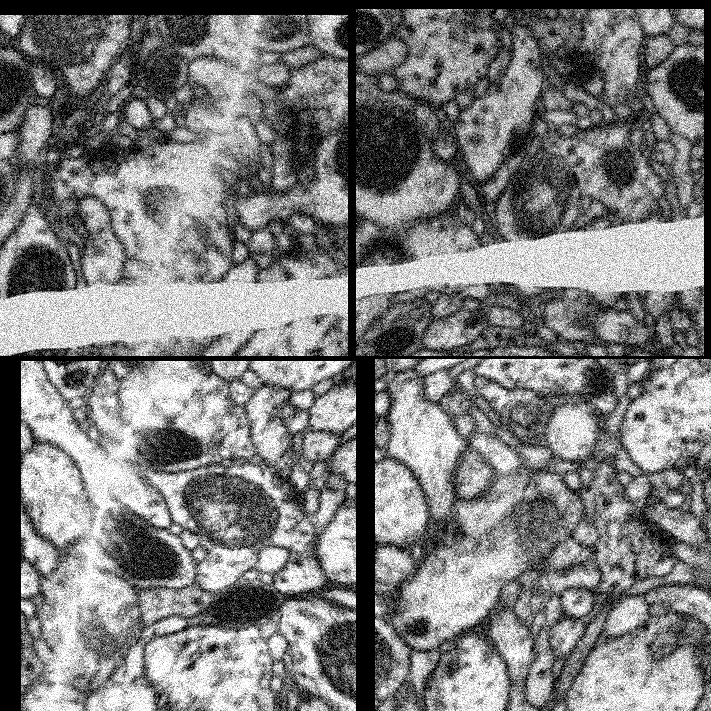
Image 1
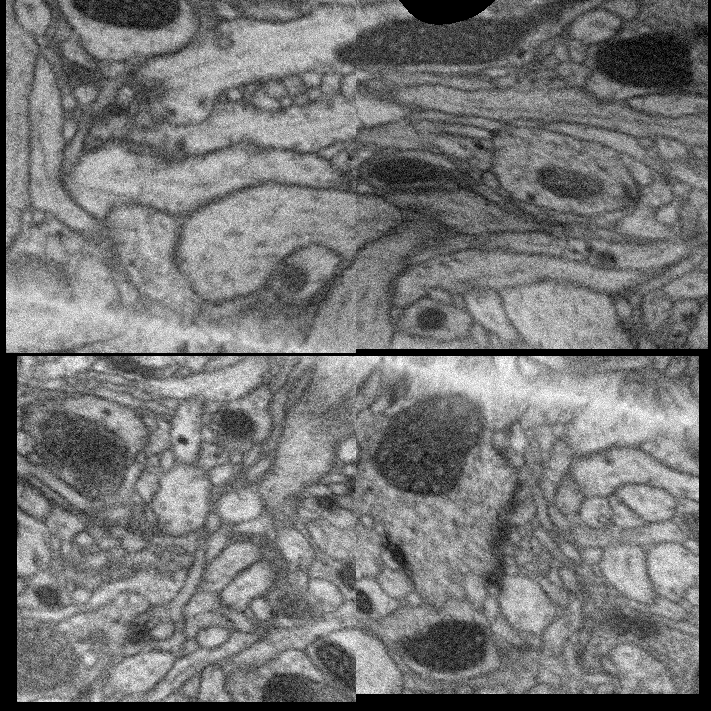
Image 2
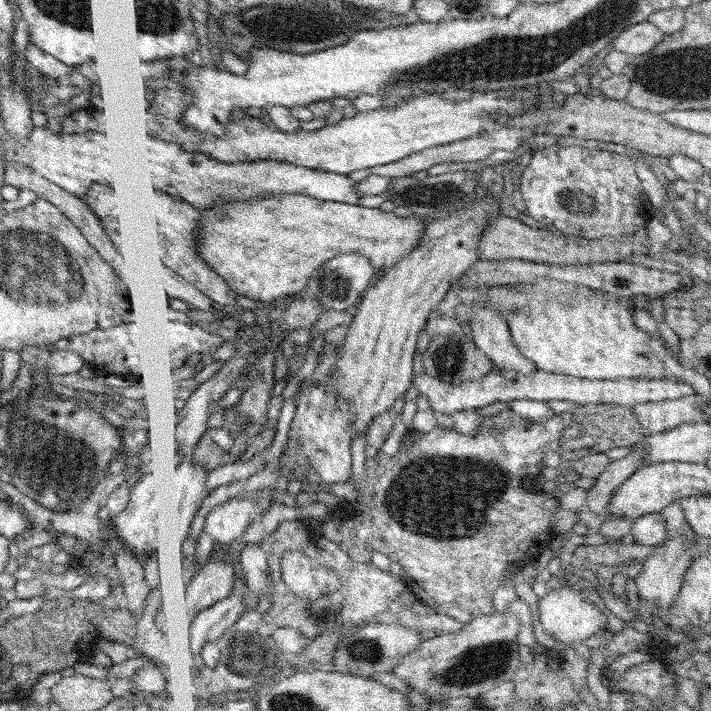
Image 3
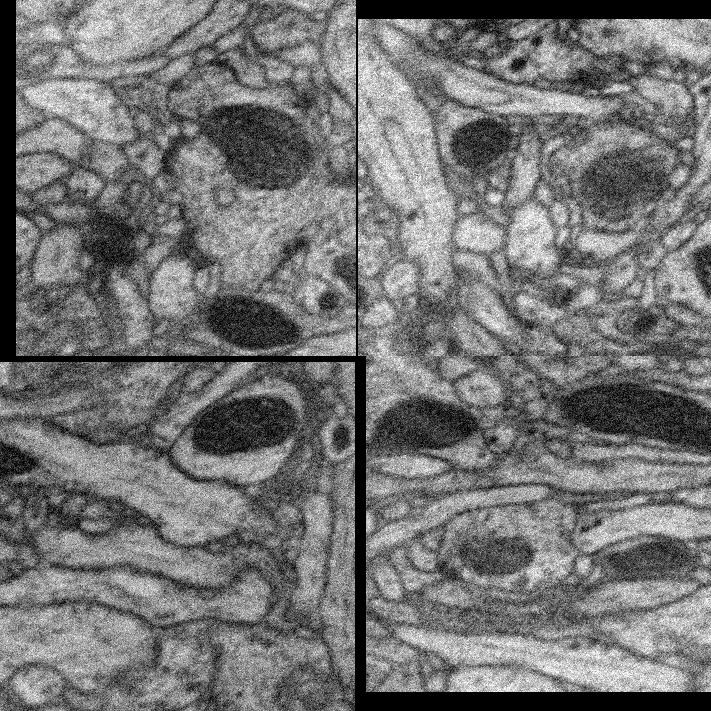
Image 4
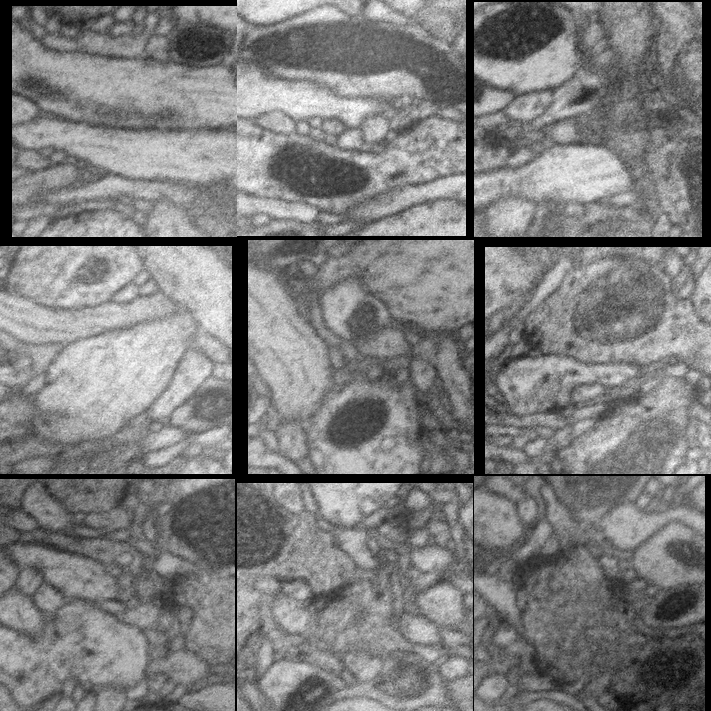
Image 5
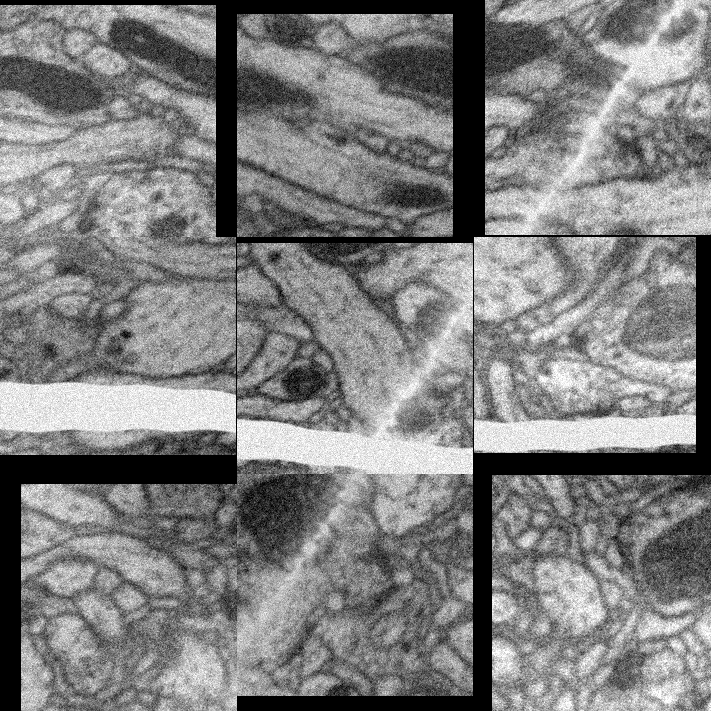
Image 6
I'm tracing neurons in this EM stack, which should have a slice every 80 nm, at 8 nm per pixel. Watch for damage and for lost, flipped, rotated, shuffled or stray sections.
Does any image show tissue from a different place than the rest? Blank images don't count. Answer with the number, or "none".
1

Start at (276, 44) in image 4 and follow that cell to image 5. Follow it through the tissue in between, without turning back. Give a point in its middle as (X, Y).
(213, 406)

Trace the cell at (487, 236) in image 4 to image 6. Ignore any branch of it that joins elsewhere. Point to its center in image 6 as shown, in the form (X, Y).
(500, 608)

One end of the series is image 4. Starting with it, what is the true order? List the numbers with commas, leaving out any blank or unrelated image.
4, 2, 3, 6, 5

